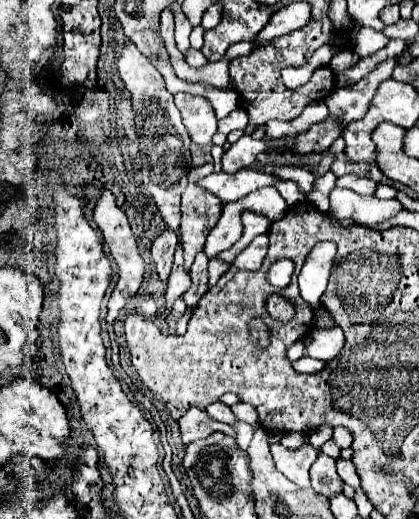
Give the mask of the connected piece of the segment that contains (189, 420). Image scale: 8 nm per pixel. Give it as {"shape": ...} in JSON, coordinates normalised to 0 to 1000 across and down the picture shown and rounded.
{"shape":[[[453,786],[430,809],[430,840],[439,855],[482,848],[492,840],[501,840],[506,832],[520,832],[530,821],[530,813],[506,809],[487,790],[477,786]]]}

